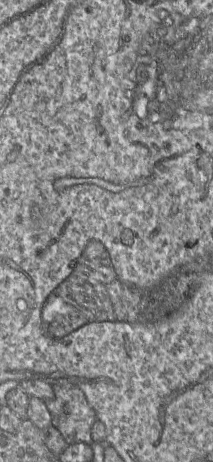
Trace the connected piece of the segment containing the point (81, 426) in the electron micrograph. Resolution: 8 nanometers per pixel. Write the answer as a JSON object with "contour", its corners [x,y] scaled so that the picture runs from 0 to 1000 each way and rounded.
{"contour":[[[244,833],[254,861],[202,866],[254,920],[329,961],[427,963],[427,926],[451,911],[446,890],[418,879],[380,842],[357,835]]]}

